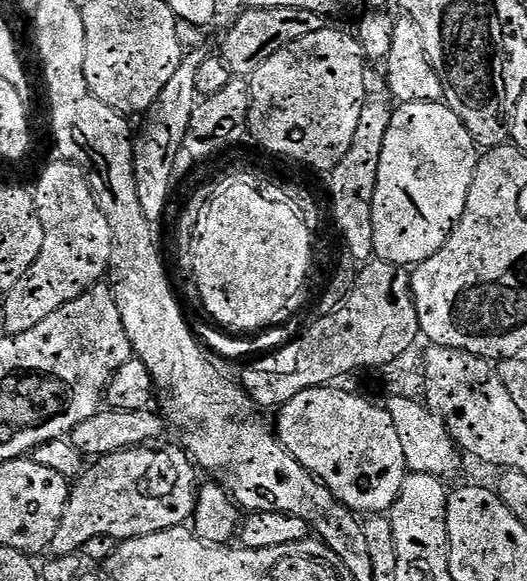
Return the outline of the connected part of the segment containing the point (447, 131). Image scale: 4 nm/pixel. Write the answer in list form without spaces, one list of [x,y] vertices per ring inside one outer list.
[[[445,102],[403,103],[395,106],[391,124],[380,150],[379,172],[376,173],[375,196],[372,197],[372,241],[374,255],[403,269],[423,263],[444,245],[450,230],[460,221],[468,201],[474,170],[480,158],[473,137],[464,129],[460,117]]]

